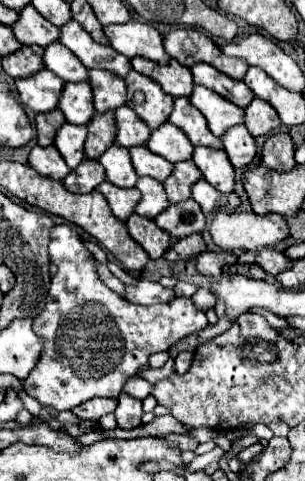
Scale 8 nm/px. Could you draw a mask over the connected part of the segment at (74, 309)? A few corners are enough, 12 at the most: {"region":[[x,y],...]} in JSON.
{"region":[[68,225],[24,391],[64,411],[118,397],[208,325],[190,297],[132,305]]}

